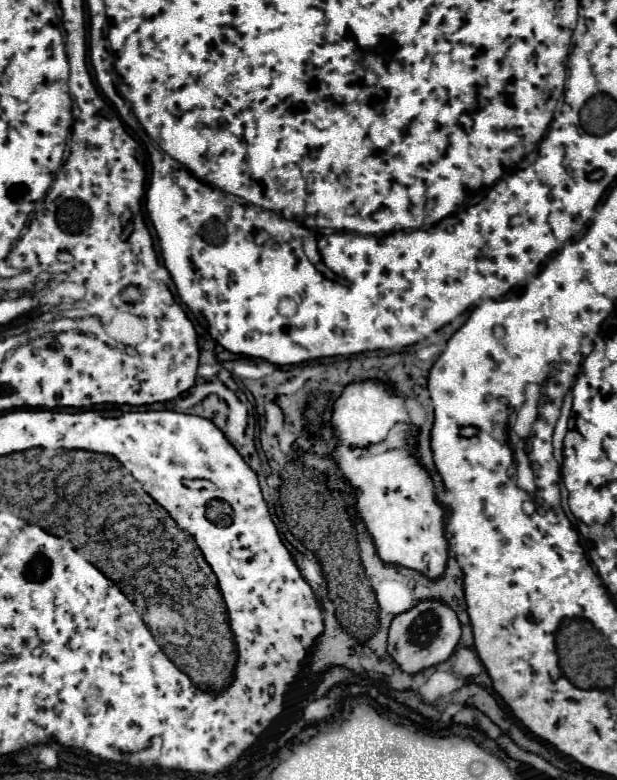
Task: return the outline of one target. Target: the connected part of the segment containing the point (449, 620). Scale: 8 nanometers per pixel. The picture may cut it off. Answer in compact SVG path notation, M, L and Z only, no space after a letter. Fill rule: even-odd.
M421 600L411 610L393 618L389 628L389 656L409 674L421 672L423 668L445 662L461 638L461 624L453 608L441 604L441 600Z

